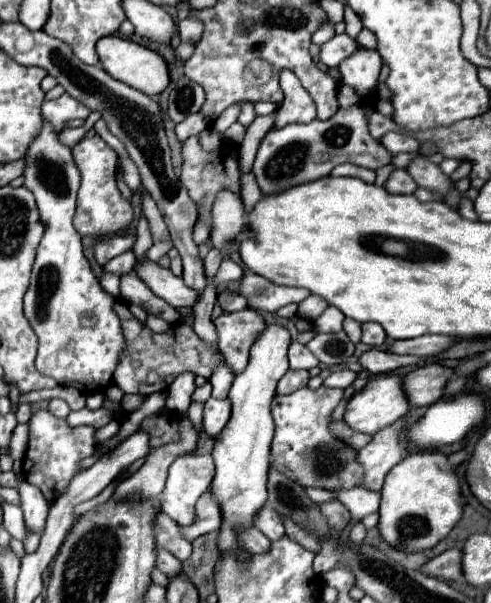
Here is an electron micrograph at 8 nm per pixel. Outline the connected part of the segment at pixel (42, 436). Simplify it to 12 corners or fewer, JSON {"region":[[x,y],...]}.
{"region":[[49,411],[29,421],[23,477],[57,499],[95,429]]}

